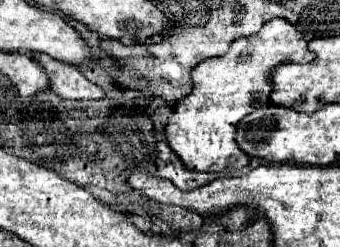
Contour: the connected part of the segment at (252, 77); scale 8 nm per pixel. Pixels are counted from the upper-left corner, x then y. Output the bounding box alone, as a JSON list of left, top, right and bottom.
[165,19,315,173]

